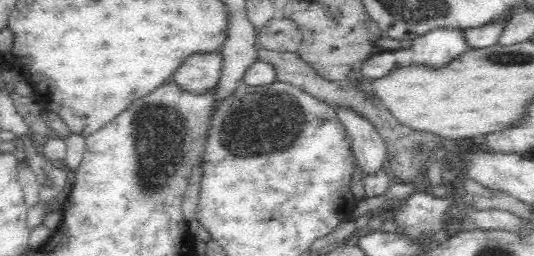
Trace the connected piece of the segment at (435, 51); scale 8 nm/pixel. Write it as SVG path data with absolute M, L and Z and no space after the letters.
M437 30L412 40L413 62L426 69L446 68L468 50L461 32Z

